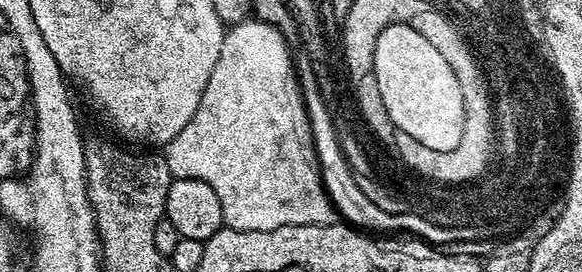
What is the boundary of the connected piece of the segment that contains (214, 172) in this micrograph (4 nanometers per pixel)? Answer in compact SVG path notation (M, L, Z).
M248 21L246 23L236 23L224 34L221 53L217 57L217 65L213 65L213 73L209 73L209 85L205 85L205 93L201 93L201 105L197 113L173 137L171 142L166 144L165 158L169 165L169 173L172 179L196 179L205 181L213 193L217 193L217 201L221 201L221 213L226 226L238 231L268 231L277 229L285 225L329 225L336 222L337 212L331 203L331 198L327 196L327 191L323 187L323 176L319 170L319 158L315 152L315 134L311 132L311 119L307 116L307 107L303 104L303 92L299 89L299 81L295 77L295 64L292 52L289 50L286 41L269 25L258 21Z

